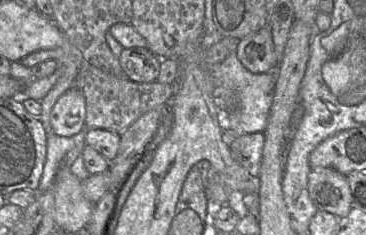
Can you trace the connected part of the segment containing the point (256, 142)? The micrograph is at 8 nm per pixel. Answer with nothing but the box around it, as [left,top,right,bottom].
[230,133,264,178]

